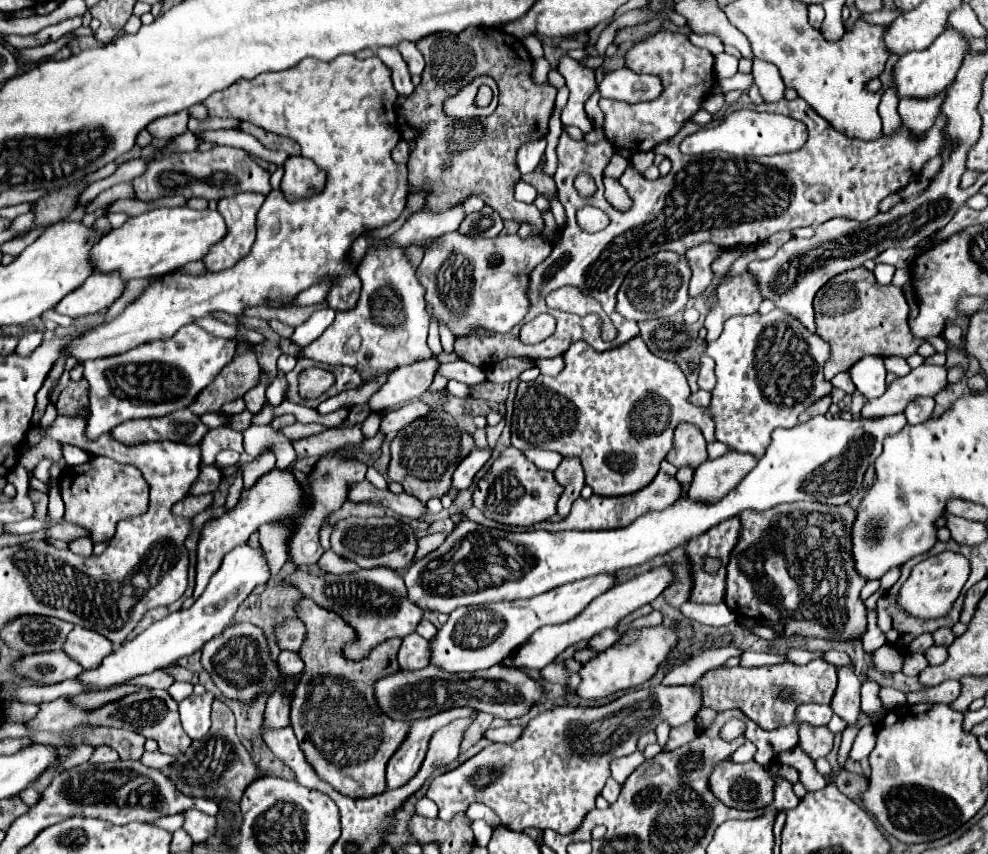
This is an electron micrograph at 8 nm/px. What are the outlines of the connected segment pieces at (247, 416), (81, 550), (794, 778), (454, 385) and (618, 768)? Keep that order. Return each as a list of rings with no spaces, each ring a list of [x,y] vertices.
[[[244,410],[240,414],[234,415],[230,418],[230,427],[234,430],[243,432],[246,430],[252,420],[253,414],[248,410]]]
[[[75,538],[75,540],[69,540],[69,550],[75,552],[75,554],[81,554],[81,556],[91,556],[93,554],[93,542],[91,538]]]
[[[731,758],[721,760],[711,776],[709,776],[709,788],[715,794],[715,798],[719,798],[725,806],[729,808],[737,808],[737,810],[761,810],[765,806],[771,804],[773,794],[775,794],[775,780],[777,778],[785,778],[791,784],[797,784],[799,781],[799,772],[787,764],[771,764],[771,766],[761,766],[755,760],[745,762],[745,764],[737,764]]]
[[[453,379],[448,381],[447,388],[449,388],[451,394],[455,394],[455,396],[459,396],[459,398],[465,398],[465,400],[471,398],[471,394],[473,394],[473,388]]]
[[[633,752],[629,756],[623,756],[619,760],[613,760],[611,762],[611,778],[619,784],[623,784],[627,780],[629,774],[633,774],[641,764],[645,762],[643,754],[641,752]]]

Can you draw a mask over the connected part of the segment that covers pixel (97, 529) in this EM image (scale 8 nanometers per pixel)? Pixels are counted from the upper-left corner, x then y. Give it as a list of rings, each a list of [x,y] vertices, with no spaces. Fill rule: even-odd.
[[[95,456],[81,466],[69,466],[61,474],[61,488],[65,502],[63,520],[87,528],[93,536],[93,542],[109,542],[119,520],[147,512],[147,482],[143,480],[139,468],[131,468],[131,464],[119,464],[105,456]]]

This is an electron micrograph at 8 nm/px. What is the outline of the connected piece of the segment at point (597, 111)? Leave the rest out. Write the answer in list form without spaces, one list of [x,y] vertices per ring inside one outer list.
[[[599,90],[587,100],[585,110],[587,110],[587,116],[589,116],[589,120],[593,122],[593,126],[595,126],[595,128],[601,128],[601,124],[603,124],[603,112],[601,112],[601,108],[597,106],[597,102],[599,102]]]

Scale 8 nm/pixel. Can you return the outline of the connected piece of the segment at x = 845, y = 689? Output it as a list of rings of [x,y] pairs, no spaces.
[[[853,662],[845,664],[843,668],[837,670],[839,684],[835,690],[835,696],[831,700],[831,710],[843,720],[847,727],[854,725],[859,720],[860,708],[860,690],[861,684],[853,672]]]

